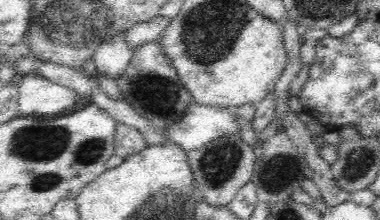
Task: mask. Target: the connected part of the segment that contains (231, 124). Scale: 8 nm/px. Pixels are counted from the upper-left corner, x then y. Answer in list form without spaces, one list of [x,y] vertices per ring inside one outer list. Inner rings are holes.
[[[194,102],[179,121],[164,131],[168,139],[183,151],[200,150],[216,140],[240,136],[238,117],[230,108],[209,107]]]

